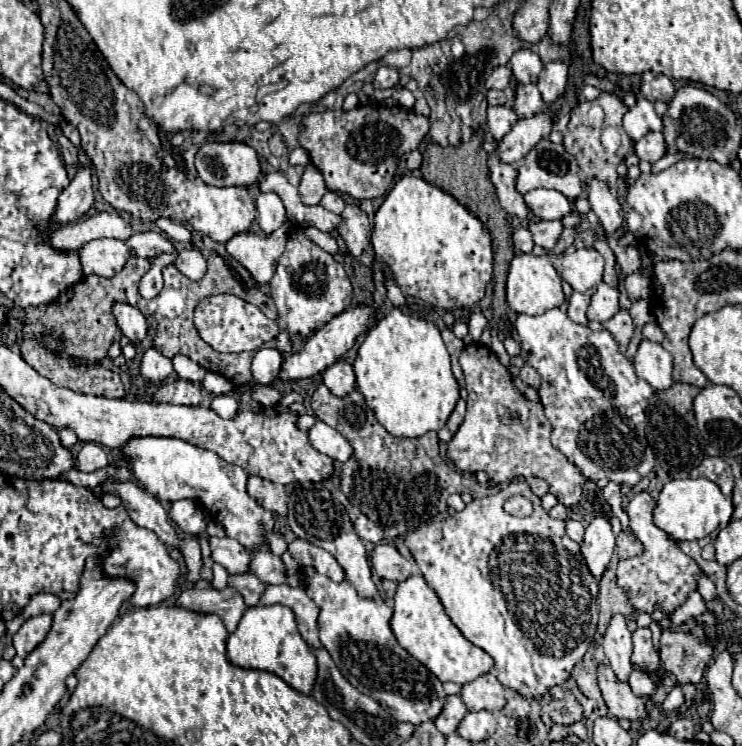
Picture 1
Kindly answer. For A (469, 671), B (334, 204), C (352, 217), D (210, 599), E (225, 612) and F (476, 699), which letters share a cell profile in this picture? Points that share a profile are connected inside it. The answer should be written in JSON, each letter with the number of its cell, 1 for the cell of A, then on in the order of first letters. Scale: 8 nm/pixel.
{"A":1,"B":2,"C":3,"D":4,"E":4,"F":5}

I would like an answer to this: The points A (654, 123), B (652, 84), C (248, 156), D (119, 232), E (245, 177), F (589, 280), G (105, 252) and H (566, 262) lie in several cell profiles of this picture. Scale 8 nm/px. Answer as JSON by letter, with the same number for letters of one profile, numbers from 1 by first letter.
{"A":1,"B":2,"C":3,"D":4,"E":3,"F":5,"G":6,"H":5}

